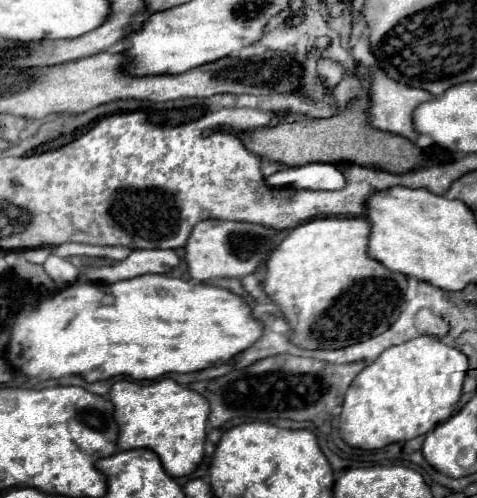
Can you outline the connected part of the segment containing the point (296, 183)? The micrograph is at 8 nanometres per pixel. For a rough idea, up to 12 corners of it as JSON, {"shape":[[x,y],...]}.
{"shape":[[305,164],[267,178],[271,188],[339,190],[335,164]]}

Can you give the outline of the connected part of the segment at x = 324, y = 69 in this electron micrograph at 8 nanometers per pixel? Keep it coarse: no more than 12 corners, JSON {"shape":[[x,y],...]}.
{"shape":[[321,58],[321,78],[331,86],[339,84],[345,68],[339,62]]}

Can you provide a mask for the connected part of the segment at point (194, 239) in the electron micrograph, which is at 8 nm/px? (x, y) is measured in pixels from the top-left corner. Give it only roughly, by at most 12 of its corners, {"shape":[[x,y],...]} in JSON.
{"shape":[[203,220],[185,246],[189,274],[245,278],[279,230]]}

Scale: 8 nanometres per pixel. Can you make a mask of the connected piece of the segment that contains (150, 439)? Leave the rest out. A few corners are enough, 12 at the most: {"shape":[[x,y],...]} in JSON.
{"shape":[[171,378],[119,380],[119,450],[151,448],[173,478],[203,458],[209,404]]}

